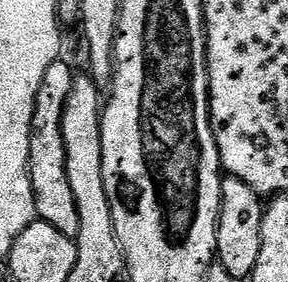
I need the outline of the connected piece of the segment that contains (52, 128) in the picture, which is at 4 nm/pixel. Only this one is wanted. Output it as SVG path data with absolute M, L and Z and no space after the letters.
M56 61L49 65L49 69L45 69L45 81L41 81L41 89L37 93L31 126L31 184L38 218L53 225L53 229L74 237L79 233L79 218L77 201L73 197L73 189L69 189L69 177L65 173L63 110L76 72L63 62Z

